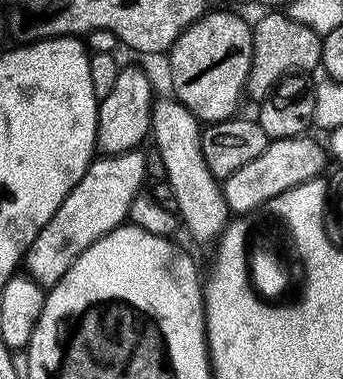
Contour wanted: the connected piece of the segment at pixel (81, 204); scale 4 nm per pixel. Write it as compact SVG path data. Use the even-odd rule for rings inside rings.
M133 149L123 151L121 155L93 158L88 165L88 172L80 178L78 185L74 185L74 189L68 191L60 208L50 217L48 224L37 233L34 241L28 245L22 267L27 274L31 275L35 283L39 283L45 289L51 289L67 273L70 265L74 265L74 261L79 255L86 249L90 249L90 245L94 245L94 241L106 237L106 233L110 233L127 220L130 205L134 201L134 197L141 194L143 188L140 187L144 183L144 155L142 152L143 150Z

